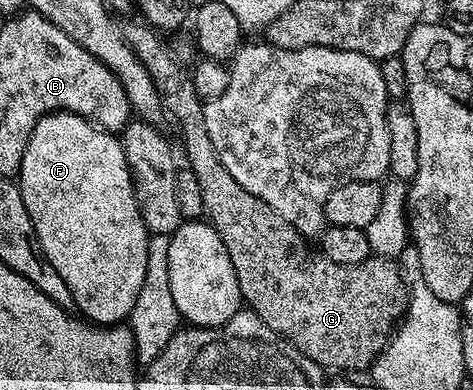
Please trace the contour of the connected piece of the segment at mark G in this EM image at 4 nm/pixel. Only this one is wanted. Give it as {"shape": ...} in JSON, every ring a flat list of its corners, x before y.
{"shape":[[145,22,121,25,122,36,130,49,136,54,138,61,148,70,148,78,158,91,162,100,165,115,178,120,178,132,182,135,182,148,186,151,185,163,196,174,196,182,200,182,200,198,204,198,205,219,220,234,224,246,228,250,228,258,232,258,232,270,236,270,236,282,243,301,248,303,249,311,254,312,268,325,273,332,280,334,312,362,322,365,323,369,339,368,339,373,354,374,369,369,378,355,386,349,390,337,394,335,400,321,406,315,408,307,408,285,402,269,393,259,371,255,369,260,359,264,341,264,332,262,321,254,310,253,307,237,301,236,291,224,272,206,260,202,256,194,248,194,224,170,224,162,216,154,212,146,212,138,208,138,208,130,204,126,203,100,196,94,196,86,192,86,191,69,181,68,170,57,166,49,163,33,153,29]]}

